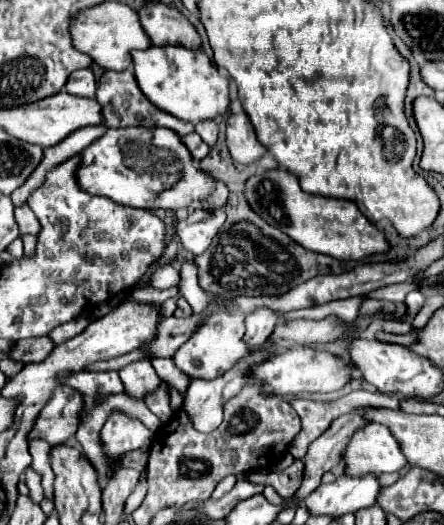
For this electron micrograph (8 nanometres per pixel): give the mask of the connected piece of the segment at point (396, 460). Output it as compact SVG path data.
M367 423L353 433L343 455L343 471L347 475L393 473L407 461L391 431L381 423Z

